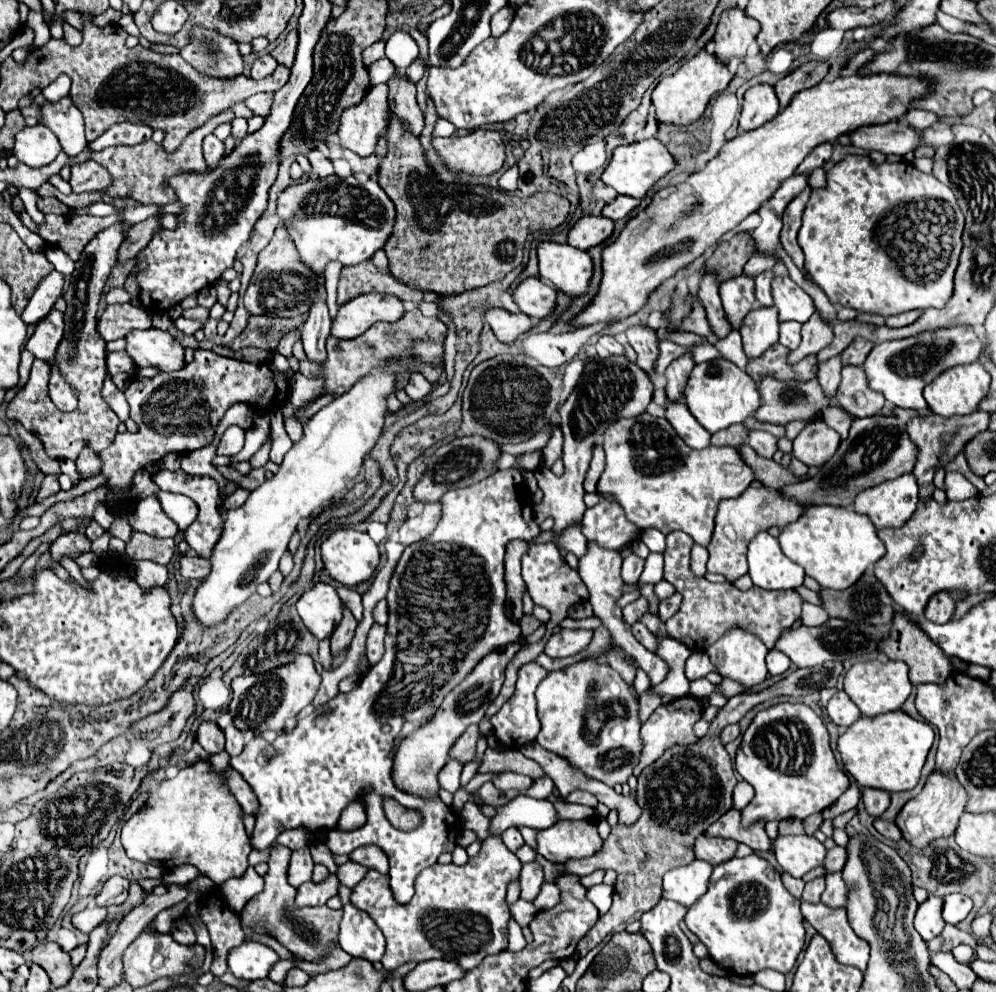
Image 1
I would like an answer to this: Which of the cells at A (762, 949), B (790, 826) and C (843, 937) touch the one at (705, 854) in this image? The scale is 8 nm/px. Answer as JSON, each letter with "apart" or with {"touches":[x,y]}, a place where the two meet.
{"A":{"touches":[724,862]},"B":"apart","C":"apart"}

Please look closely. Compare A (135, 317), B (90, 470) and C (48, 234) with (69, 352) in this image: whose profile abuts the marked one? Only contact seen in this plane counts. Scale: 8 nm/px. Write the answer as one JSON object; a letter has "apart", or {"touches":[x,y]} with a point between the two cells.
{"A":{"touches":[98,331]},"B":{"touches":[87,446]},"C":{"touches":[96,236]}}

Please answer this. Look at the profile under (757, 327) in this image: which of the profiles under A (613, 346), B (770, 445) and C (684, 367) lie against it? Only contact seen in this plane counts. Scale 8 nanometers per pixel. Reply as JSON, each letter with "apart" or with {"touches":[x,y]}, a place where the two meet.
{"A":"apart","B":"apart","C":"apart"}

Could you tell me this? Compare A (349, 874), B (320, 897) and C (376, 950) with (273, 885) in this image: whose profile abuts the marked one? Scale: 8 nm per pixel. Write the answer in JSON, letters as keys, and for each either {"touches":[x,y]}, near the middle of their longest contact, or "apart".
{"A":"apart","B":{"touches":[304,906]},"C":{"touches":[339,927]}}

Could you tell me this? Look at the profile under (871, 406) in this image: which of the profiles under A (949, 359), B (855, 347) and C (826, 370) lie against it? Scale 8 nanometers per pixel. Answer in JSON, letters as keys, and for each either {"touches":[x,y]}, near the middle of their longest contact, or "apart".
{"A":{"touches":[872,388]},"B":{"touches":[853,364]},"C":{"touches":[838,388]}}

